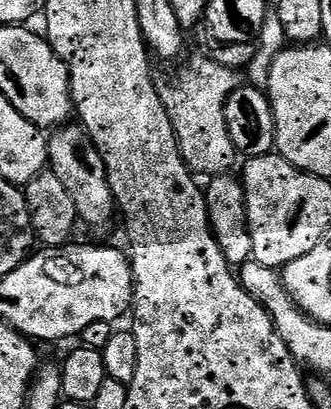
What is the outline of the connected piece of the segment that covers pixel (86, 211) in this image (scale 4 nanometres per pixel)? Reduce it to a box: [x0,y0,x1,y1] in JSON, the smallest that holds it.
[47,124,117,230]

